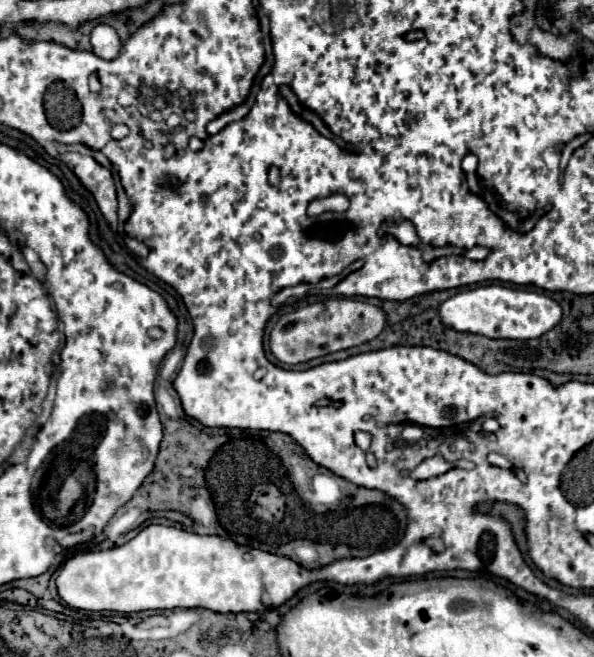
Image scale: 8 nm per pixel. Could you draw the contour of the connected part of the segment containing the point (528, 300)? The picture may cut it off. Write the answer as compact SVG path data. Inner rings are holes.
M502 284L464 290L442 302L438 312L442 322L454 330L482 334L488 338L512 338L512 340L540 338L542 334L552 330L562 318L562 308L550 296L530 290L514 290Z

